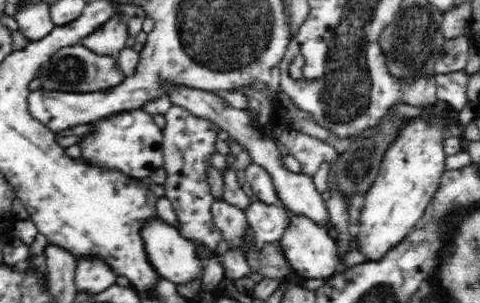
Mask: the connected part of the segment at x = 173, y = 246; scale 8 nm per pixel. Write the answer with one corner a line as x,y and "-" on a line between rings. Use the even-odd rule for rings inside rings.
159,217
155,220
147,220
147,224
143,224
143,228
140,229
140,238
144,242
146,258
157,274
177,285
190,283
203,273
205,267
203,267
202,260
204,257
196,254
195,246
190,240
180,235
178,228
163,222

